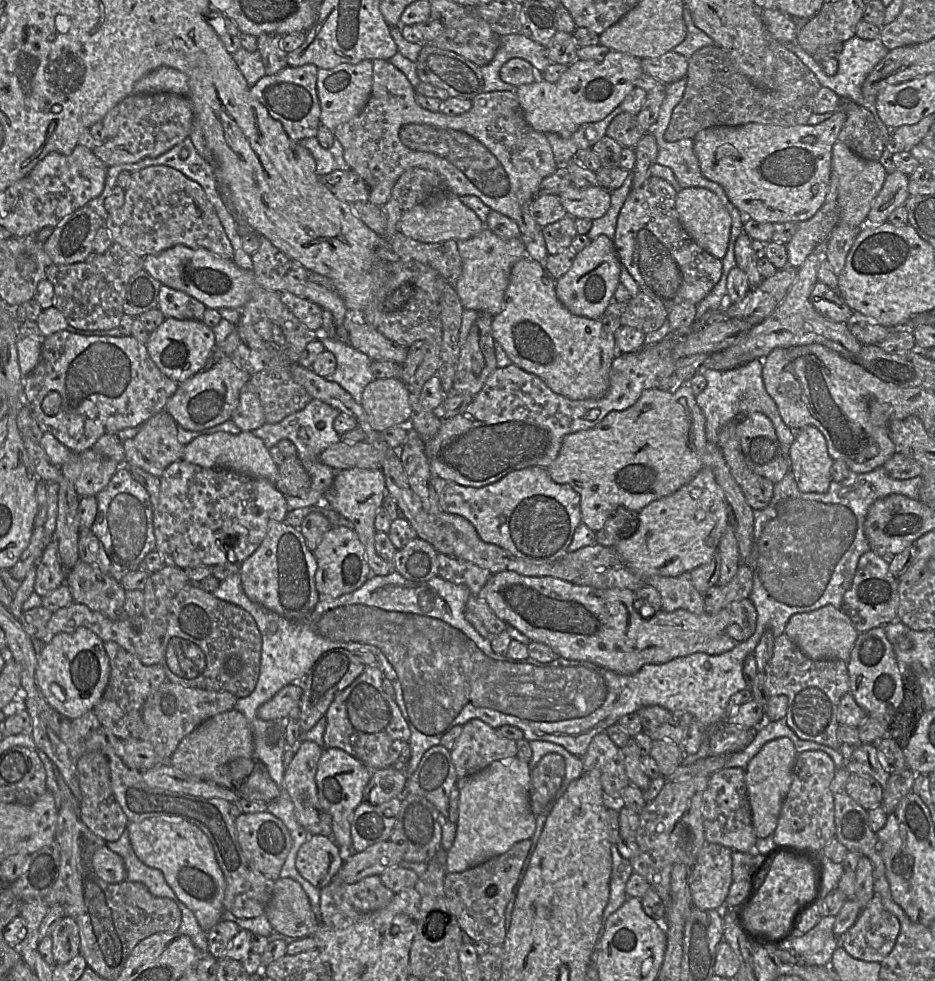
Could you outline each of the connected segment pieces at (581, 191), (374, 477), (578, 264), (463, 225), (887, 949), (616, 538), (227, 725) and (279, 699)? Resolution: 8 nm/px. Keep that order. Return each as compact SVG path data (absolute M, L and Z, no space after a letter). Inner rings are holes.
M571 184L559 198L567 214L573 218L598 219L610 208L610 191L600 186L579 188Z
M353 467L336 471L333 482L324 497L324 503L328 507L340 513L353 524L353 529L364 546L365 559L373 575L388 575L394 571L393 561L385 561L375 550L374 521L385 494L385 479L381 470Z
M599 235L575 255L571 268L555 281L558 300L574 315L600 320L609 304L615 301L621 265L614 241Z
M450 190L438 192L425 202L403 211L398 231L423 243L439 243L447 240L466 240L486 229L476 213L467 207L460 197Z
M874 895L861 910L855 923L841 937L840 945L856 959L880 963L893 949L899 932L898 918L884 907L878 895Z
M618 507L606 520L604 526L595 531L596 543L607 547L615 547L619 541L632 536L638 525L638 512Z
M232 709L207 719L183 738L169 758L169 764L188 775L210 780L221 786L228 783L229 776L221 776L220 767L241 757L254 758L253 733L244 714Z
M300 682L286 685L257 709L257 715L265 721L286 719L293 709L300 707L301 697Z

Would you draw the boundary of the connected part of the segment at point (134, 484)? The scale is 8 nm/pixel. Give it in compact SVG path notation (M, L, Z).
M121 465L108 485L97 496L97 515L91 527L108 555L113 572L139 569L144 557L156 549L153 506L148 491Z

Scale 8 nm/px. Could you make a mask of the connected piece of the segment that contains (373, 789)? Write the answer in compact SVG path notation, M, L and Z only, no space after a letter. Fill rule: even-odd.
M393 767L373 770L364 788L363 800L371 805L383 804L406 792L407 777Z

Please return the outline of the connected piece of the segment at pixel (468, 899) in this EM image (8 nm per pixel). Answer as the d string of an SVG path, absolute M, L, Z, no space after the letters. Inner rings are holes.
M530 839L522 840L507 852L478 866L464 872L445 874L444 894L447 907L461 930L473 941L483 941L490 946L503 946L506 936L505 910L530 847Z

